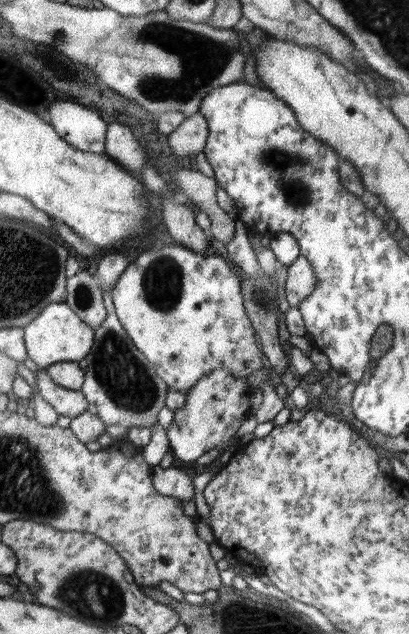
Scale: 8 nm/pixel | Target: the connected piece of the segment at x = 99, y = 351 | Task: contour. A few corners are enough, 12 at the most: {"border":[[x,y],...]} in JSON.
{"border":[[108,291],[82,394],[106,426],[149,428],[169,386]]}

